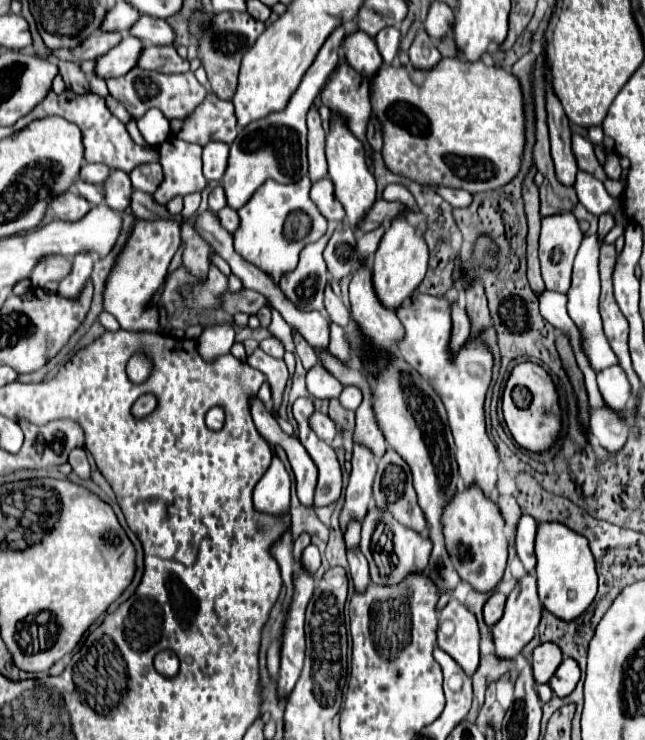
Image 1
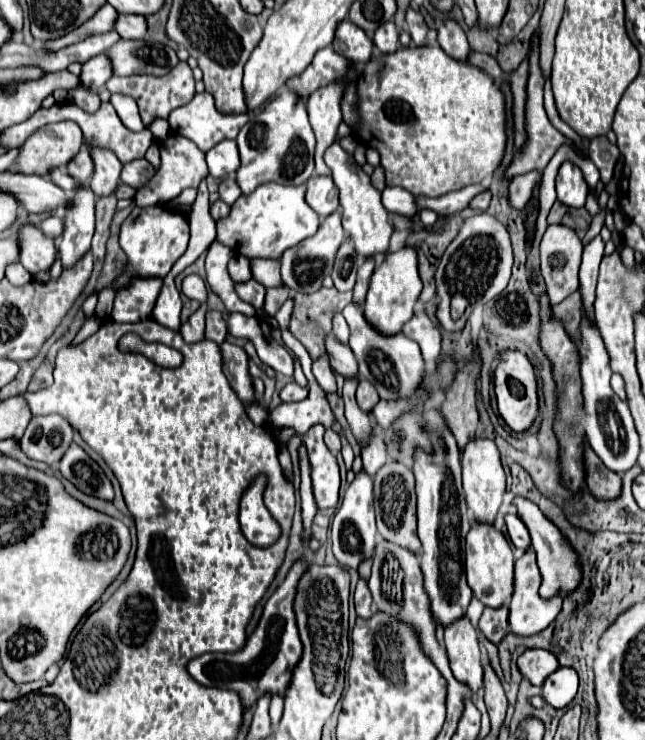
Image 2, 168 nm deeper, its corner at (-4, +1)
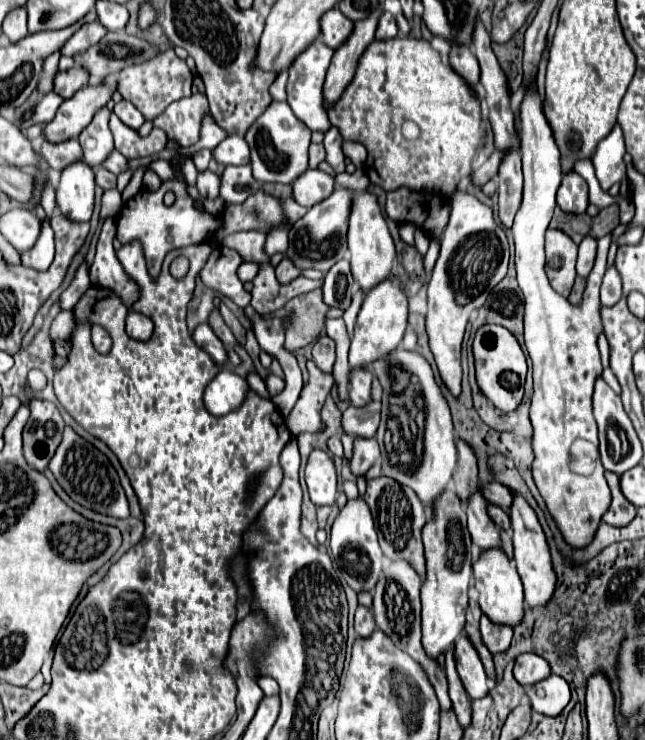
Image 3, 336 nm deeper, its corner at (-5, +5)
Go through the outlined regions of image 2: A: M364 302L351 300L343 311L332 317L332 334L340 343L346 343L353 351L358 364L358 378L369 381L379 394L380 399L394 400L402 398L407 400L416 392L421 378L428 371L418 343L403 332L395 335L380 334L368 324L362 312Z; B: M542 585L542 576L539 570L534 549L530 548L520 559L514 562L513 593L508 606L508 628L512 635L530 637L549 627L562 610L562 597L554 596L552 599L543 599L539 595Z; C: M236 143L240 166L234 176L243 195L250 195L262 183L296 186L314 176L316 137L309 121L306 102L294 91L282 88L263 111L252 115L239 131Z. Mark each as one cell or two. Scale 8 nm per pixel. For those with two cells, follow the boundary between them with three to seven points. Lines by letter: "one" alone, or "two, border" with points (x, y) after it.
A: two, border (342, 312), (342, 316), (349, 329), (348, 343)
B: one
C: one

